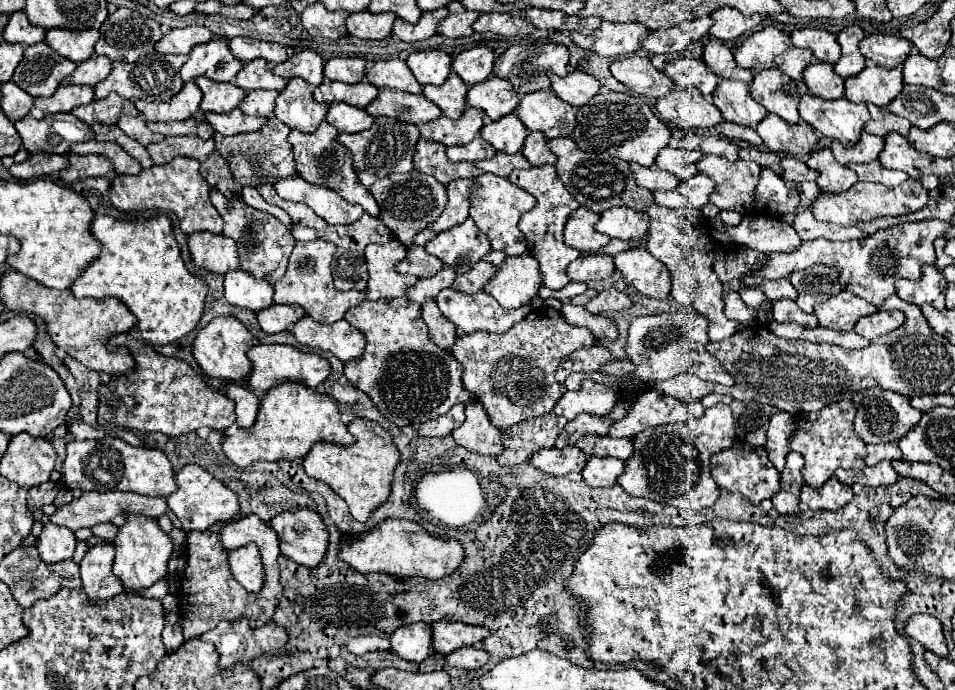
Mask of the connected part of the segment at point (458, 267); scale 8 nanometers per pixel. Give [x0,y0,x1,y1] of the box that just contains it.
[424,218,492,274]

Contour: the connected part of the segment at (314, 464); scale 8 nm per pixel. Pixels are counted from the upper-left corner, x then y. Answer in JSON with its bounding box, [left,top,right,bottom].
[304,420,400,522]

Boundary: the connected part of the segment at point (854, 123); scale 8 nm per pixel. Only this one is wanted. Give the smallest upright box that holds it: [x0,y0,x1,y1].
[800,92,868,146]

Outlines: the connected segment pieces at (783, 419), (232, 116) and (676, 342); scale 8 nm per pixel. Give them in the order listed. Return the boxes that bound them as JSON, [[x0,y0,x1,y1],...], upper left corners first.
[[766,412,796,472],[206,108,266,136],[626,308,734,386]]

